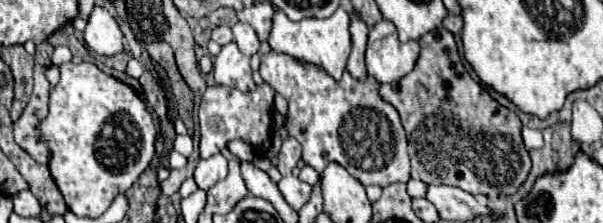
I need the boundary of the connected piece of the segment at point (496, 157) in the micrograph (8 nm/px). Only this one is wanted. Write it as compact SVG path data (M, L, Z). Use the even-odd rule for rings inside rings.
M446 28L432 30L420 38L420 58L410 74L396 84L382 84L380 96L390 102L402 120L408 136L408 152L412 164L412 178L426 184L458 186L474 196L510 196L520 190L530 174L530 156L522 140L522 122L514 112L500 106L486 88L470 78L460 62L454 36Z

